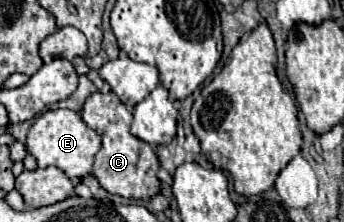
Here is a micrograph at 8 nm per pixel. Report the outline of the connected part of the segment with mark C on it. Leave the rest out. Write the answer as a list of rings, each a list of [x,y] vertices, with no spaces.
[[[92,93],[82,107],[82,119],[102,137],[102,147],[94,157],[92,175],[108,193],[142,201],[148,201],[160,193],[160,179],[156,177],[160,169],[158,155],[146,141],[130,133],[132,111],[114,93]]]

